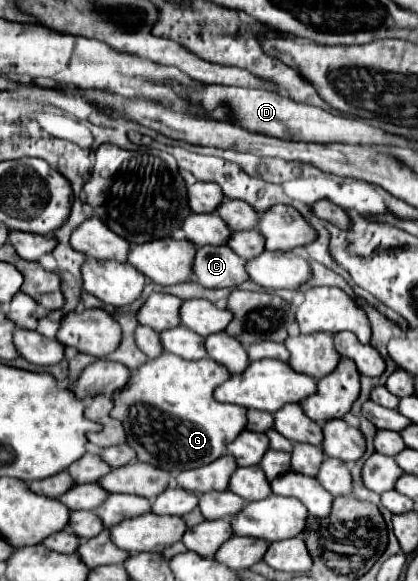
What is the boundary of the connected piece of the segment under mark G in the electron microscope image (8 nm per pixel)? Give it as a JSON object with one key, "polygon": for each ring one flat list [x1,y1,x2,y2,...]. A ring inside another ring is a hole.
{"polygon":[[161,353,157,359,147,361,135,373,131,373,129,383,117,393,113,393,111,417,123,423,127,433,127,443,137,453,137,461,145,461,153,467,173,473,207,465,217,457,221,457,227,445,245,429,247,409,229,403,217,403,213,399,213,389,223,381,227,381,229,377,231,377,229,371,223,369,223,365,217,365,209,357,199,361,187,361,173,353]]}

